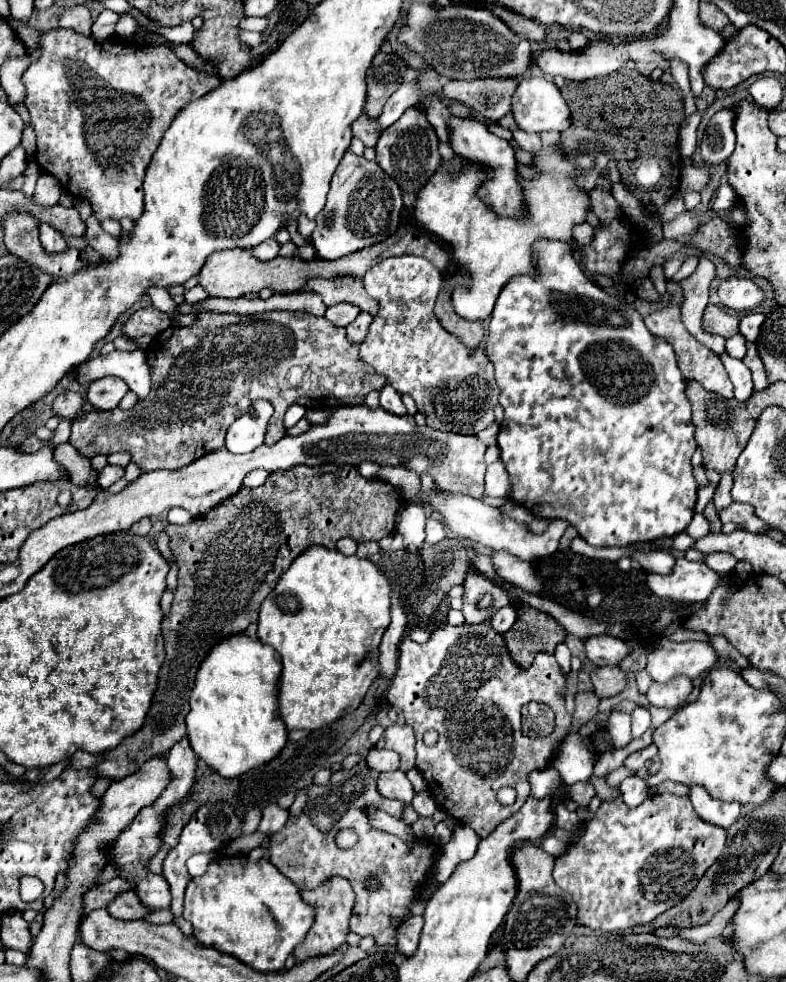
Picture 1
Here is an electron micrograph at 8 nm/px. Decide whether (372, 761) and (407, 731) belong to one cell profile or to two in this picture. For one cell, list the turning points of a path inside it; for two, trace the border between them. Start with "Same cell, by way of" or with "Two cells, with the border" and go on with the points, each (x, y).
Two cells, with the border (375, 745), (376, 747), (381, 747), (387, 750), (394, 750), (395, 752), (397, 752), (397, 754), (400, 756), (399, 770)

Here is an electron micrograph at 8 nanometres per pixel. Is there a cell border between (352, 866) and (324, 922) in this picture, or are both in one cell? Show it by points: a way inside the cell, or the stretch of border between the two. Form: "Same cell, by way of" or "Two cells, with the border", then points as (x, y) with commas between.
Two cells, with the border (323, 885), (333, 876), (344, 876), (349, 881), (349, 884), (351, 884), (354, 892), (354, 906), (349, 918), (350, 931)

